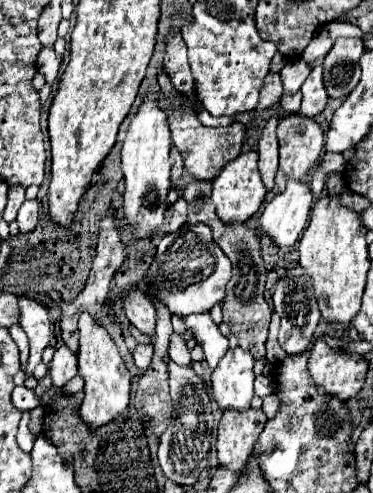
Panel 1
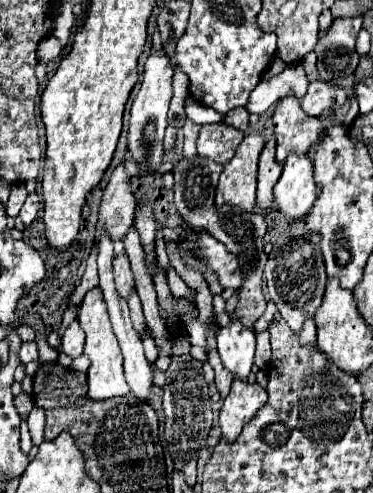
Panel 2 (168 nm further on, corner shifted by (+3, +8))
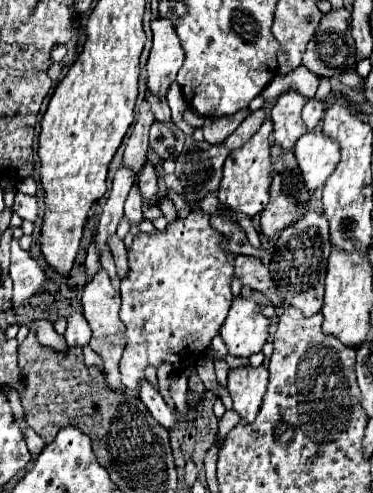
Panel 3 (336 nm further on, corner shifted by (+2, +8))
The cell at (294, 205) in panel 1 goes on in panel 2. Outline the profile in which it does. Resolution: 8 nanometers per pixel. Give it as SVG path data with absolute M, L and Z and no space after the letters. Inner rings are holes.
M290 152L284 164L284 172L274 186L276 206L290 218L302 218L308 214L316 200L314 164L308 154Z

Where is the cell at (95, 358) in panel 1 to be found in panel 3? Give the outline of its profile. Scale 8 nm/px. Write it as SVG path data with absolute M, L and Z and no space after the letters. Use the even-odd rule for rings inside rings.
M97 272L85 286L83 292L83 316L87 318L93 336L89 346L103 358L103 376L107 382L109 390L117 390L123 392L123 384L121 384L121 372L119 372L119 360L125 348L125 324L119 318L119 306L121 306L121 298L119 298L119 290L111 288L109 276L105 276L105 272Z

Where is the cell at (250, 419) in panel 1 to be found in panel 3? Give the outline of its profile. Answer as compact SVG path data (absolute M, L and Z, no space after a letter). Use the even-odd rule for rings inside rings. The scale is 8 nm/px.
M235 368L229 372L227 390L233 398L233 410L247 422L251 422L261 406L261 400L267 392L269 372L259 368Z

